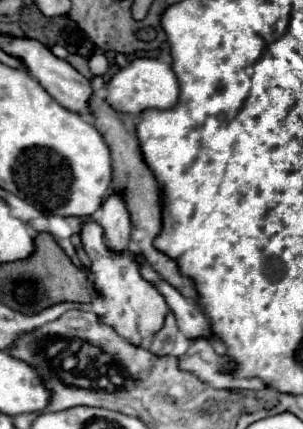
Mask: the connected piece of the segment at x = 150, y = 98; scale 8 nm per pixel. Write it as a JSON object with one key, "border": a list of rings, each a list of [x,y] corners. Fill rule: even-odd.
{"border":[[[141,57],[141,59],[133,59],[127,67],[119,69],[107,83],[109,89],[109,105],[121,113],[141,113],[147,107],[155,107],[155,109],[171,109],[177,103],[179,97],[179,83],[177,77],[171,69],[171,65],[161,63],[157,59],[149,59],[149,57]]]}

